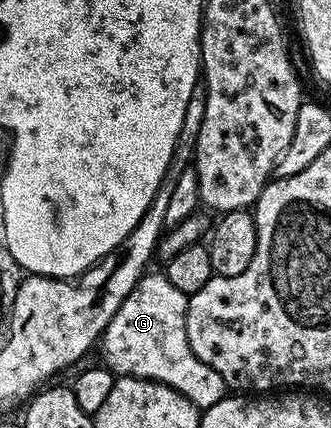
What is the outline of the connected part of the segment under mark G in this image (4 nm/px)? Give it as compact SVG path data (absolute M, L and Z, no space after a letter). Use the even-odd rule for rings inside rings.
M148 272L125 296L125 304L117 308L117 316L109 320L103 330L101 347L108 370L116 376L148 378L181 392L200 411L228 397L225 380L209 364L197 360L193 348L189 348L189 336L185 332L188 295L169 284L166 273Z

